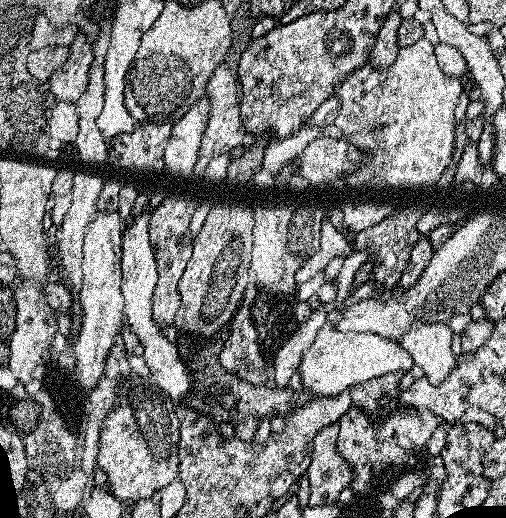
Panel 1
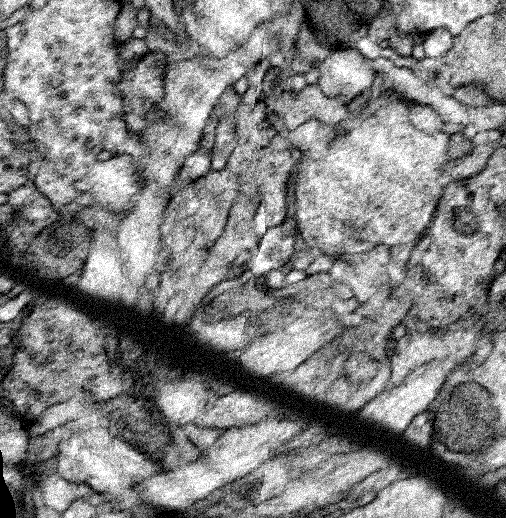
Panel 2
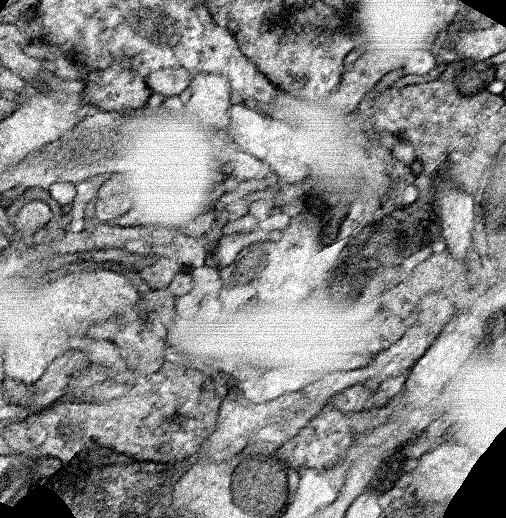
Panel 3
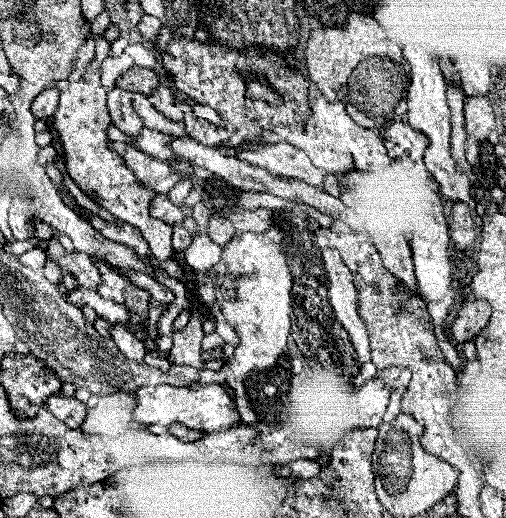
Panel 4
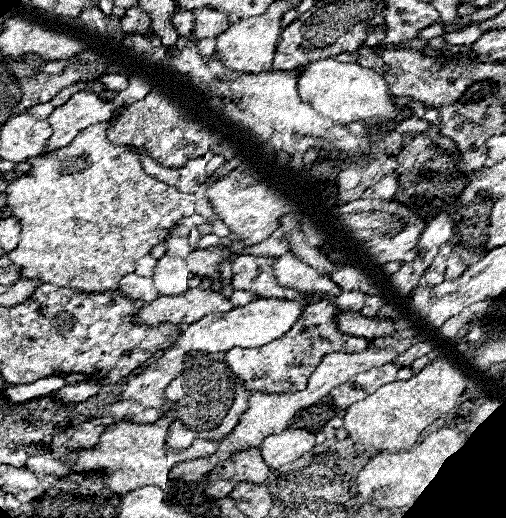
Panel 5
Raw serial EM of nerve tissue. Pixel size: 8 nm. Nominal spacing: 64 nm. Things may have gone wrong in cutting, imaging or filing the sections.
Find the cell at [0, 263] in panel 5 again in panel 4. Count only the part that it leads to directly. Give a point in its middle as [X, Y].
[142, 81]

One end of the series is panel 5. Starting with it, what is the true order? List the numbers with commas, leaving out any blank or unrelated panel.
5, 2, 1, 3, 4

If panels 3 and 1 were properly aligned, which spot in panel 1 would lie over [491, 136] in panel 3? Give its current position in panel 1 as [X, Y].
[196, 466]

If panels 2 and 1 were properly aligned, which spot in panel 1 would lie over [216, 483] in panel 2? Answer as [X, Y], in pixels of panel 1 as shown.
[84, 331]

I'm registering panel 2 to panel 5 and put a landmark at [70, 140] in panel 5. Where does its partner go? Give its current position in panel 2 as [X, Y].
[321, 119]

